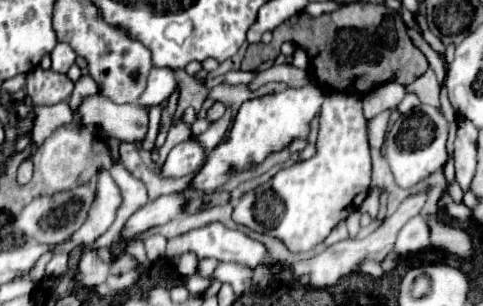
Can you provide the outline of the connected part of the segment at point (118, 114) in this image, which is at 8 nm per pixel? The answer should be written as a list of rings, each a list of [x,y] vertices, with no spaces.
[[[92,94],[74,110],[74,122],[100,126],[112,138],[136,142],[146,136],[148,112],[140,104],[116,104],[102,94]]]

